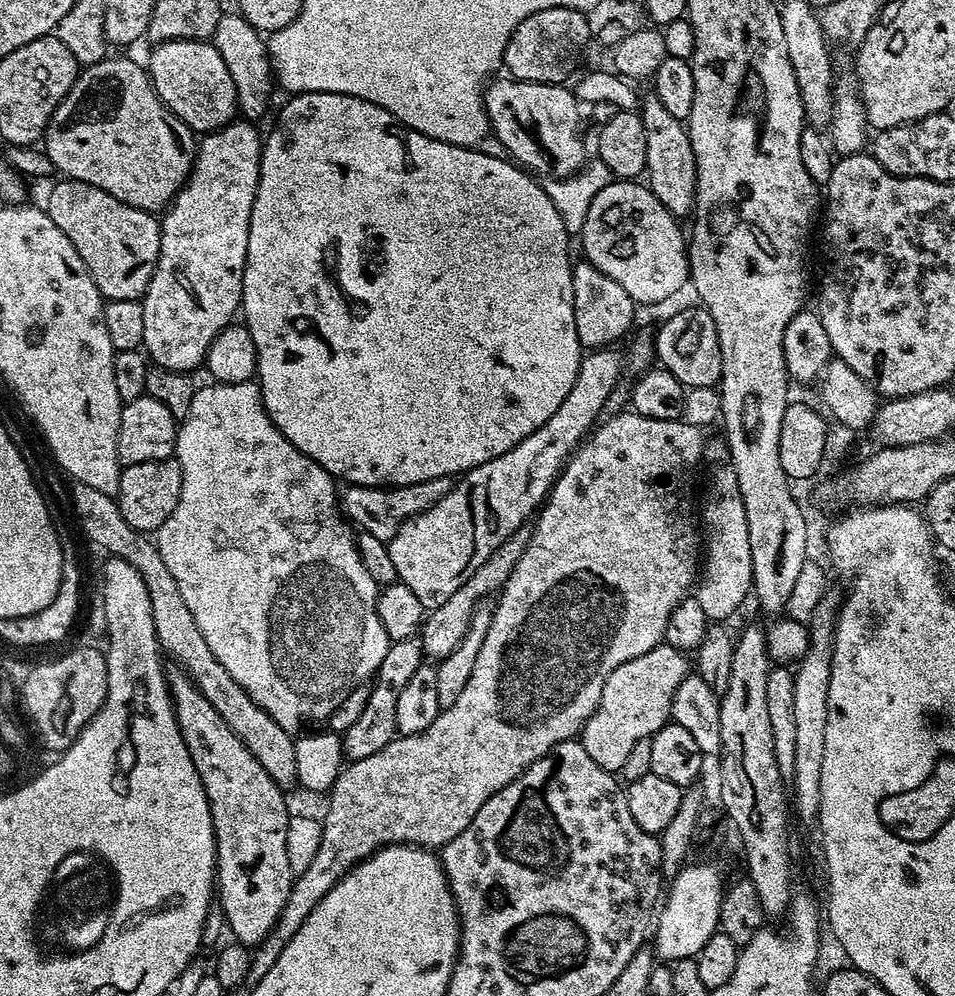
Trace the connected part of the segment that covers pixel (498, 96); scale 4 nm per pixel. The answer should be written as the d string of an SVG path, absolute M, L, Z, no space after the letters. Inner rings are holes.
M511 78L493 79L484 90L484 108L495 139L500 140L505 153L517 165L523 166L540 178L573 176L586 163L584 136L580 133L582 105L571 87L564 84L539 84Z

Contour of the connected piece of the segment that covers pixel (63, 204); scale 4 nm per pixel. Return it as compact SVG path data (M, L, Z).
M67 178L57 181L48 192L48 217L54 222L54 226L58 226L58 230L62 230L62 234L66 234L66 238L70 238L70 242L74 242L74 250L78 250L78 258L82 258L90 278L94 278L94 286L98 286L105 301L140 300L150 286L150 278L154 278L154 270L158 266L160 220L151 212L126 206L126 202L118 202L118 198L106 194L106 190L98 186L90 186L90 182Z

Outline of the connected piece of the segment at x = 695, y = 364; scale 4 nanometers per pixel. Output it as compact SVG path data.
M695 306L696 308L684 308L681 312L676 312L664 325L660 328L660 336L655 341L658 353L659 367L670 370L670 374L674 374L674 378L678 378L678 382L682 382L685 389L697 388L698 386L717 387L722 374L722 350L718 342L718 330L714 326L714 318L704 309L703 306Z

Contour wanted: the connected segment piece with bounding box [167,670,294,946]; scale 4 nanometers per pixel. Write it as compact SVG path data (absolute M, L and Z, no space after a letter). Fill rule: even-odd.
M182 670L169 671L168 690L172 694L172 704L176 708L176 721L182 730L182 738L186 742L186 750L190 750L190 758L194 762L194 770L198 770L198 778L202 778L202 786L206 790L206 798L212 815L212 825L216 835L216 879L218 885L218 901L225 914L227 931L233 932L235 943L245 946L261 944L282 914L282 906L286 906L286 898L290 898L290 890L294 873L290 866L290 858L286 858L286 826L290 809L284 801L284 788L262 770L258 758L242 746L242 738L226 726L226 718L202 698L202 694L194 686L194 682Z

